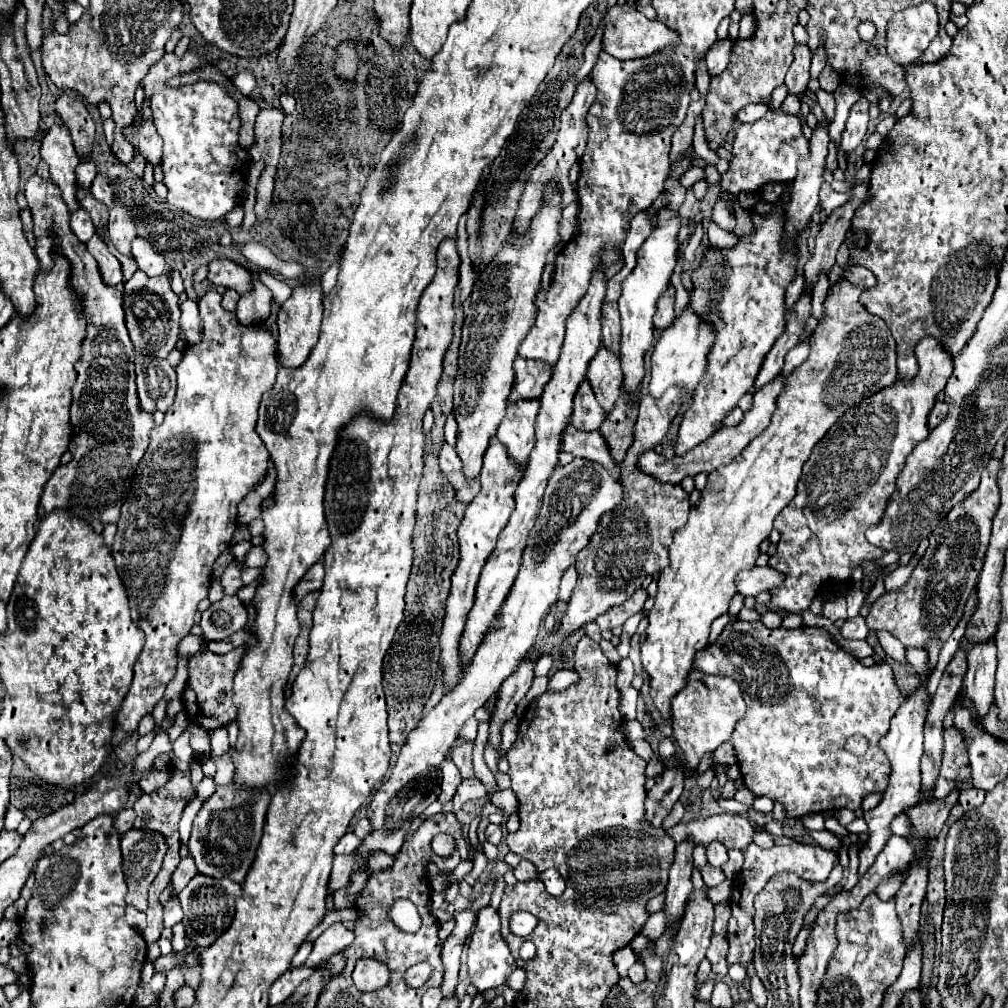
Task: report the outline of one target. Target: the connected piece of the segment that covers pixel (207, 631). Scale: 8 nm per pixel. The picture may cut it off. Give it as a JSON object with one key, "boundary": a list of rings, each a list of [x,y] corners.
{"boundary":[[[225,595],[221,601],[213,603],[207,611],[203,611],[201,629],[209,641],[219,641],[243,629],[245,623],[247,607],[237,597]]]}

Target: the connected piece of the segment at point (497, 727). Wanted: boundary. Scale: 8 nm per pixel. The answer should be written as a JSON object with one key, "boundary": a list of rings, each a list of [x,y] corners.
{"boundary":[[[521,661],[517,671],[507,677],[507,681],[503,681],[501,689],[499,689],[499,701],[495,705],[495,713],[491,715],[491,721],[489,721],[489,745],[499,751],[499,745],[501,745],[501,729],[503,725],[515,717],[515,709],[519,705],[519,701],[527,695],[531,683],[533,683],[533,667],[529,661]]]}

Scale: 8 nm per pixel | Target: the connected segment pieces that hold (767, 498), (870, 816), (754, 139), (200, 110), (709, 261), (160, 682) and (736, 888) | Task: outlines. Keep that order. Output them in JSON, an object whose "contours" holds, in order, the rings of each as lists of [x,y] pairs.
{"contours":[[[[839,279],[829,289],[825,301],[825,319],[815,329],[811,353],[791,373],[791,377],[787,377],[787,385],[777,401],[777,411],[771,419],[771,425],[761,435],[757,435],[729,465],[719,467],[707,477],[707,487],[701,493],[701,501],[697,501],[697,505],[691,509],[687,525],[673,535],[673,543],[669,547],[671,565],[663,569],[657,579],[659,591],[655,595],[655,605],[647,615],[647,641],[641,645],[641,661],[651,677],[651,697],[665,717],[671,713],[671,697],[683,689],[687,681],[695,653],[709,643],[711,623],[727,611],[731,597],[737,593],[735,575],[757,565],[759,543],[769,537],[775,517],[793,499],[801,467],[811,455],[811,449],[825,437],[825,433],[845,413],[845,409],[857,405],[863,401],[863,397],[871,397],[871,393],[893,385],[897,379],[895,341],[885,321],[869,315],[867,309],[859,303],[859,295],[861,289],[853,287],[847,279]]],[[[925,685],[907,699],[905,705],[899,707],[899,711],[893,715],[891,719],[891,729],[889,733],[879,741],[879,747],[883,749],[883,753],[887,755],[887,759],[891,761],[891,777],[889,777],[889,787],[885,791],[883,801],[875,807],[865,811],[865,821],[869,825],[869,839],[867,845],[861,849],[859,853],[859,875],[867,873],[867,869],[873,865],[875,857],[881,853],[881,849],[885,847],[885,843],[889,841],[891,833],[891,821],[905,813],[907,807],[913,807],[919,801],[919,761],[923,755],[923,725],[925,725],[925,699],[927,699],[927,691]]],[[[767,111],[755,123],[741,123],[735,129],[729,169],[721,175],[721,191],[735,197],[741,193],[759,193],[767,183],[787,183],[795,179],[797,165],[801,157],[809,153],[809,139],[801,131],[797,115],[787,115],[781,111]]],[[[165,53],[163,59],[149,69],[143,85],[145,95],[151,97],[155,109],[153,121],[157,133],[163,139],[161,169],[163,183],[169,189],[167,201],[193,217],[219,219],[241,203],[245,191],[243,181],[247,177],[251,157],[237,141],[237,103],[223,87],[211,81],[197,81],[179,87],[165,85],[169,77],[199,67],[203,67],[203,61],[193,53],[185,53],[183,59],[177,59],[173,53]]],[[[777,201],[777,211],[771,215],[753,213],[755,233],[743,235],[733,249],[713,249],[701,267],[693,273],[693,291],[689,295],[691,307],[701,319],[715,325],[715,345],[707,355],[707,373],[699,381],[693,403],[685,411],[675,455],[691,451],[695,445],[707,441],[723,427],[723,419],[737,407],[745,393],[755,391],[755,377],[761,363],[777,337],[785,327],[785,289],[795,279],[795,245],[781,249],[781,235],[785,213],[781,201]]],[[[207,291],[201,301],[203,335],[195,345],[187,345],[177,365],[177,395],[165,413],[161,427],[151,431],[151,443],[135,471],[129,499],[121,507],[115,543],[111,547],[121,581],[129,595],[131,619],[145,633],[145,647],[135,663],[131,689],[117,711],[117,725],[133,733],[143,715],[151,713],[163,697],[167,683],[175,677],[177,645],[191,631],[197,603],[207,599],[215,559],[229,549],[237,529],[237,505],[251,487],[267,473],[269,453],[255,431],[261,395],[277,377],[277,341],[269,329],[269,319],[259,325],[243,325],[233,311],[221,307],[221,295]]],[[[755,843],[747,847],[745,853],[745,863],[737,877],[733,879],[733,893],[731,893],[731,909],[733,915],[729,919],[729,931],[727,931],[727,941],[729,941],[729,953],[727,953],[727,965],[739,963],[747,967],[753,963],[753,949],[755,949],[755,939],[753,939],[753,897],[763,889],[769,877],[775,873],[795,873],[803,877],[805,881],[819,883],[829,877],[829,871],[837,863],[837,853],[823,849],[819,845],[805,845],[805,843],[791,843],[791,845],[777,845],[773,849],[761,849]]]]}

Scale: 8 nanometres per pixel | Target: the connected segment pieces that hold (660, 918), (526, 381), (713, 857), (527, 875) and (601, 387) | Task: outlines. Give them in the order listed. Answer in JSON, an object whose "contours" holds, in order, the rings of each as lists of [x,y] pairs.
{"contours":[[[[663,911],[653,913],[641,929],[641,933],[653,941],[657,941],[663,935],[663,931],[665,931],[665,913]]],[[[519,357],[513,367],[515,367],[515,385],[509,401],[515,403],[519,399],[539,399],[545,383],[551,379],[553,367],[523,357]]],[[[713,841],[711,845],[707,845],[707,861],[713,867],[721,867],[727,863],[727,847],[719,845],[717,841]]],[[[521,859],[521,863],[515,867],[513,875],[515,875],[519,881],[533,881],[535,877],[539,877],[535,865],[531,865],[531,861],[527,861],[527,859]]],[[[601,347],[599,353],[589,363],[587,381],[591,383],[593,393],[599,405],[603,407],[605,415],[609,415],[611,409],[615,407],[615,401],[623,385],[623,371],[619,367],[619,357]]]]}

